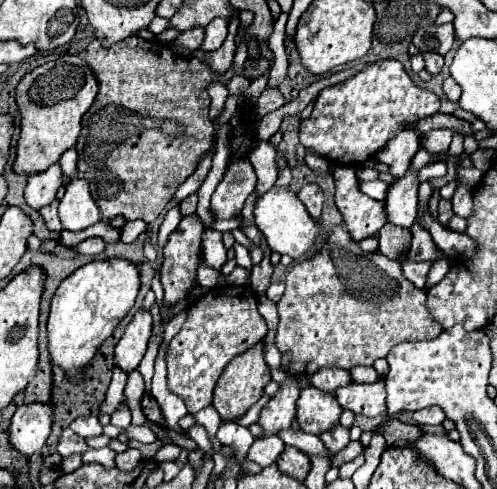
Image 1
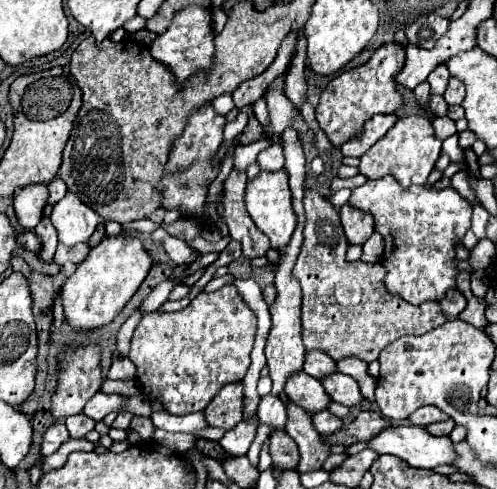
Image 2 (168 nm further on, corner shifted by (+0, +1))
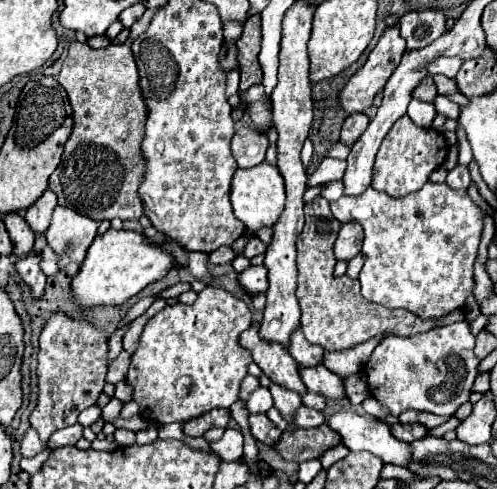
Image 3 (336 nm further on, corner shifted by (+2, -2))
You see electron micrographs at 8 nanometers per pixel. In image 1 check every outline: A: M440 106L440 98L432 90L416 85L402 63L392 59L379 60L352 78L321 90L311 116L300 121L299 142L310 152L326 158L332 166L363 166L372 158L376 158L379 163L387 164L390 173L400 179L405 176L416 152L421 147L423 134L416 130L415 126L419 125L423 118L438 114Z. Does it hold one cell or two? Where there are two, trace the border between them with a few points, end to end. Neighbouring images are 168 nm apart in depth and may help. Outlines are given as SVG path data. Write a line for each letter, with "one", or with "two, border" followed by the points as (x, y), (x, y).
A: two, border (414, 127), (402, 129), (375, 157)

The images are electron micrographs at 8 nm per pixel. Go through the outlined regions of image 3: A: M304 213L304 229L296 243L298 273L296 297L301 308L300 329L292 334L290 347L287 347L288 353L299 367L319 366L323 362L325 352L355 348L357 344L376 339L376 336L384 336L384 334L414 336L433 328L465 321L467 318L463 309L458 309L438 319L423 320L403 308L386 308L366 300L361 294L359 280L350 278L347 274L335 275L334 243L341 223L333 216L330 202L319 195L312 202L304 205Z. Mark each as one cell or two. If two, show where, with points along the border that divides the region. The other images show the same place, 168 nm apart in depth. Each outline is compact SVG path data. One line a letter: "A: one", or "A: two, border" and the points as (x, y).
A: two, border (299, 329), (310, 343), (320, 346), (325, 351)

